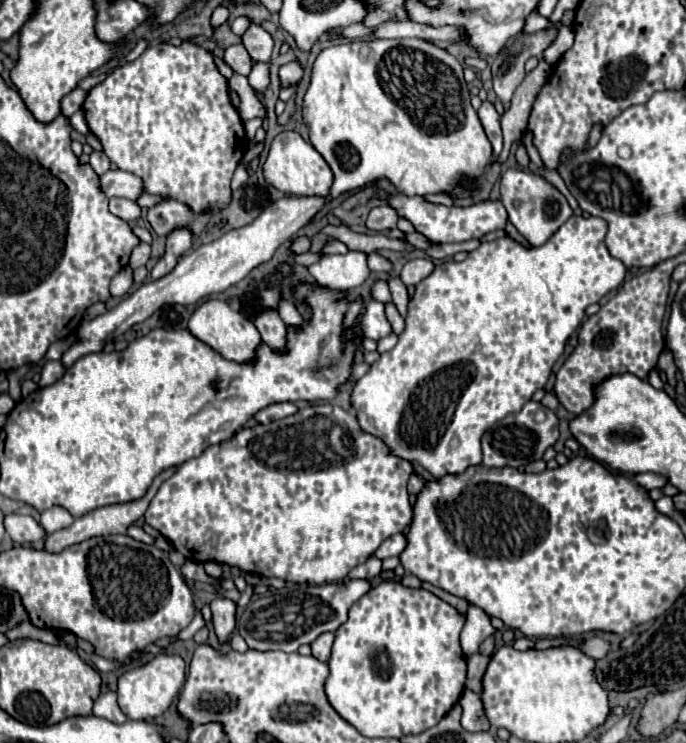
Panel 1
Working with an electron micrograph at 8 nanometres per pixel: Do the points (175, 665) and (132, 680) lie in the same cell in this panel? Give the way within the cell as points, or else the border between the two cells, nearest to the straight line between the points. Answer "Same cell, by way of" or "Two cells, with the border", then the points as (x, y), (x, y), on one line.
Same cell, by way of (149, 668), (132, 679)

